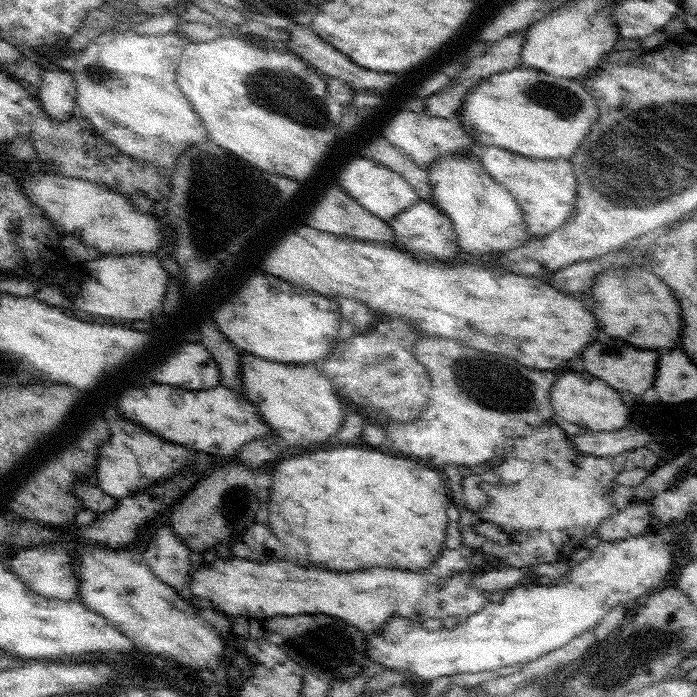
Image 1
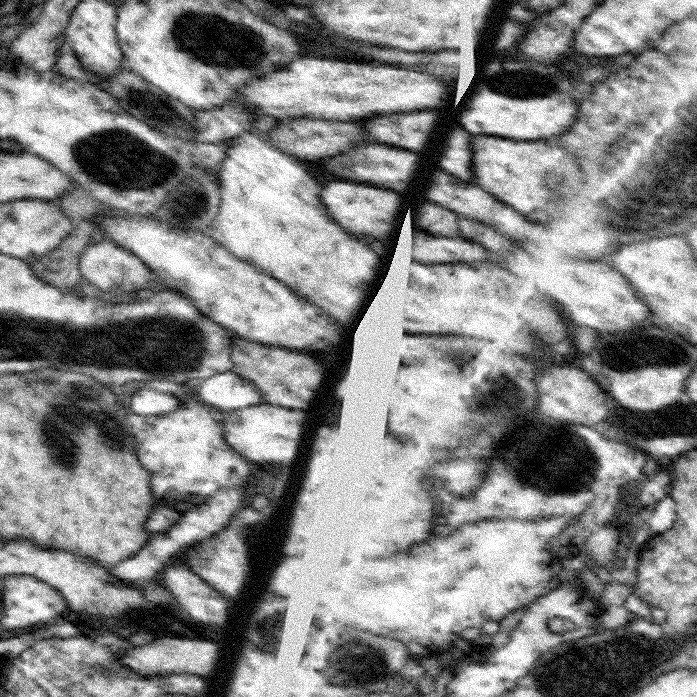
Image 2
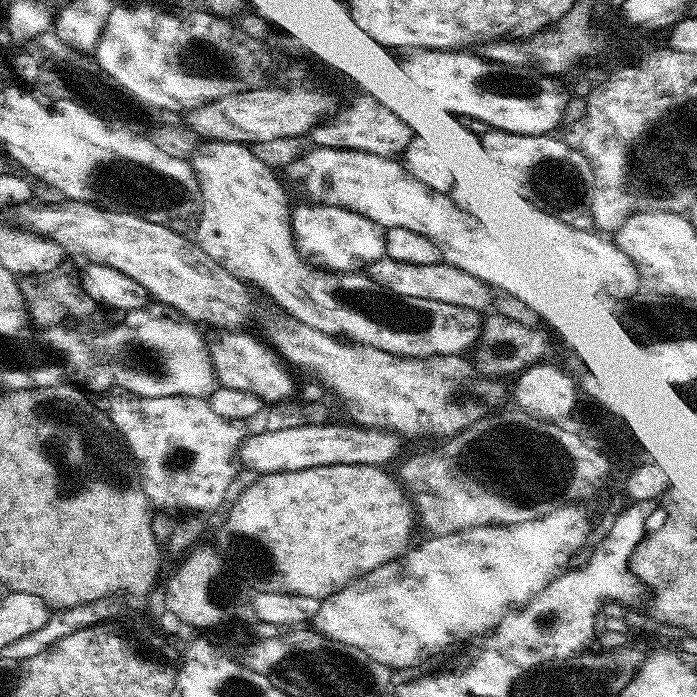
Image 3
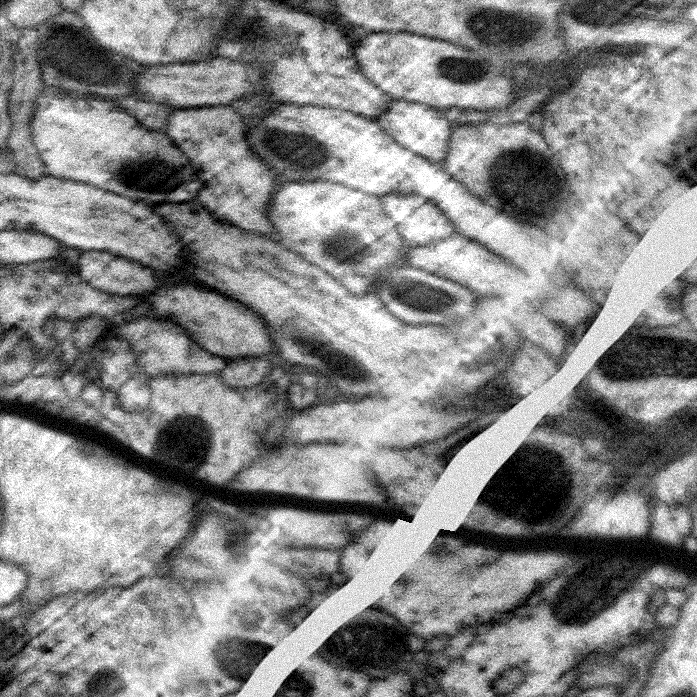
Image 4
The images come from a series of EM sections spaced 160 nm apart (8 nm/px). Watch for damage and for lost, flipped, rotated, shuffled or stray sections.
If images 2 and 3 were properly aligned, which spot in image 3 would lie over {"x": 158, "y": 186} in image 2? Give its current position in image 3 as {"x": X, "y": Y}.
{"x": 149, "y": 200}

